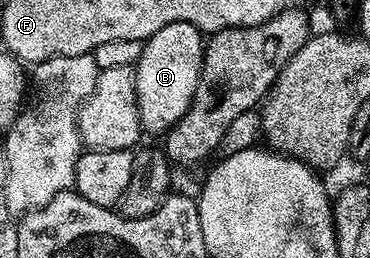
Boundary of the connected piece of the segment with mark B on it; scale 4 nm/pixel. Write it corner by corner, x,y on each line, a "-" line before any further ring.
170,22
170,26
162,26
158,34
144,41
144,49
134,65
134,73
137,112
140,115
141,129
145,133
167,133
186,114
194,98
195,87
198,86
200,71
203,68
205,43
205,37
190,22

